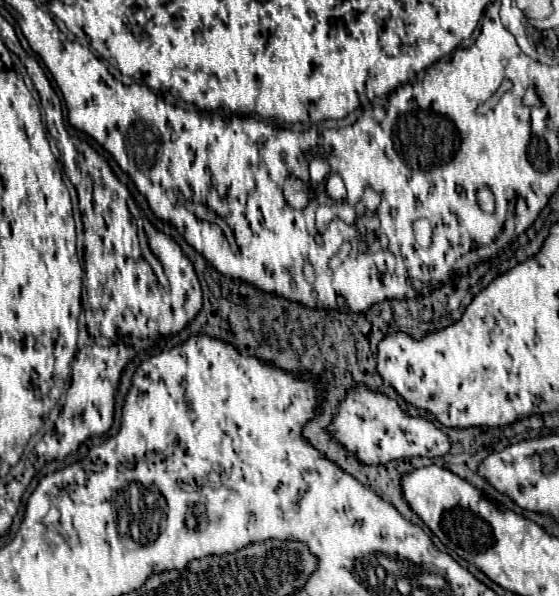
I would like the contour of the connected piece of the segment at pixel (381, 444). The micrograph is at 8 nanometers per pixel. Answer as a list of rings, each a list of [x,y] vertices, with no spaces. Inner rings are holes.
[[[359,384],[347,390],[345,400],[339,402],[327,432],[337,444],[343,444],[355,460],[363,460],[363,464],[387,464],[397,458],[411,456],[445,456],[451,448],[451,442],[445,432],[441,432],[431,420],[421,416],[409,416],[397,400]]]

